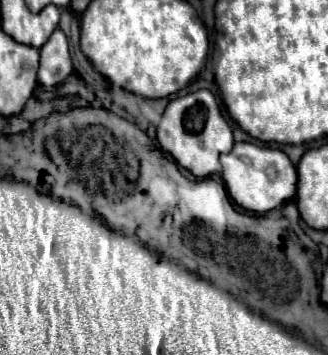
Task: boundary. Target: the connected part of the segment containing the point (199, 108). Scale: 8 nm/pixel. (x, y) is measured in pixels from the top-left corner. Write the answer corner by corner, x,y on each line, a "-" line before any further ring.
197,90
187,96
175,98
167,104
165,114
157,126
157,140
163,150
167,150
179,166
187,168
193,176
205,178
221,172
219,156
231,152
233,132
219,112
217,100
209,90

